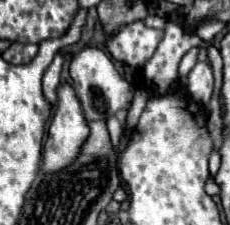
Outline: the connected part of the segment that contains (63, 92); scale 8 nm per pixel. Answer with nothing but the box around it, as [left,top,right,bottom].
[43,84,89,174]

